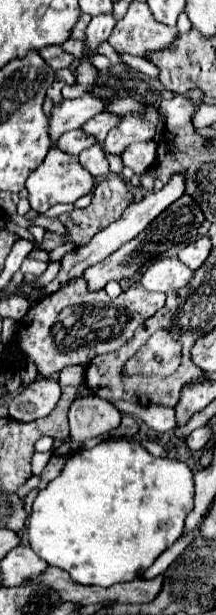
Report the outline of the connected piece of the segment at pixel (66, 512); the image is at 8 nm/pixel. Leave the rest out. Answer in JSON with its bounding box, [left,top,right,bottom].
[29,439,193,587]

